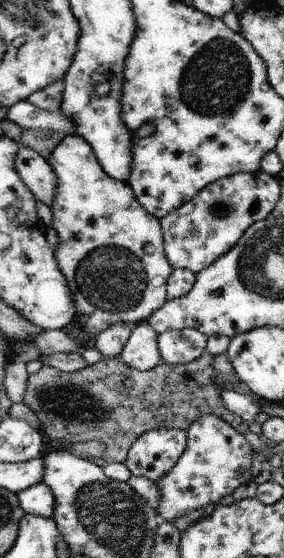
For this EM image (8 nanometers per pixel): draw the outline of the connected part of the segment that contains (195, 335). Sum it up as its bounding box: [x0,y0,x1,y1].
[157,328,207,366]

